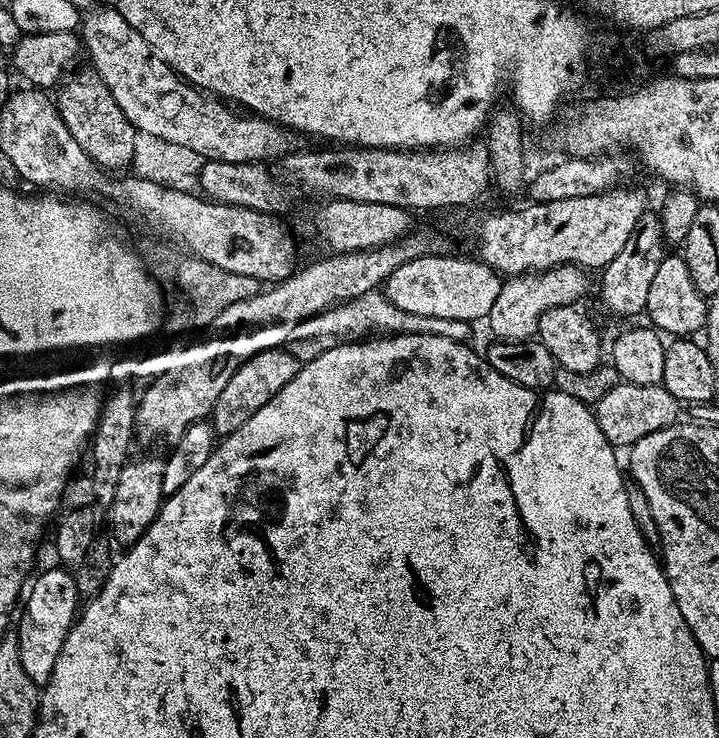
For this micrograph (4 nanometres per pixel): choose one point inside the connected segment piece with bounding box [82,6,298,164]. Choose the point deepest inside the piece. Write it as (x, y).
(153, 96)

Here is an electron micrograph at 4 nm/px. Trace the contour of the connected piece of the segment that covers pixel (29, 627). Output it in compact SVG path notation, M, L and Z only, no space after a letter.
M65 567L50 568L33 577L24 603L24 610L16 629L19 638L19 653L22 668L38 686L46 684L49 674L54 670L58 654L65 644L66 634L72 628L80 606L80 595L77 590L75 575Z

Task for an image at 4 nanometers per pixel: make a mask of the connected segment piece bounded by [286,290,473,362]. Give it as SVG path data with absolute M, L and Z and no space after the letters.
M383 291L367 292L347 300L341 304L334 304L324 312L311 316L309 320L303 320L290 334L286 349L298 361L307 362L318 358L326 350L330 350L339 344L350 344L363 341L373 334L403 334L417 332L418 334L434 334L438 338L450 338L451 340L467 341L472 332L473 325L467 320L458 318L426 318L422 314L410 314L394 302L390 302Z

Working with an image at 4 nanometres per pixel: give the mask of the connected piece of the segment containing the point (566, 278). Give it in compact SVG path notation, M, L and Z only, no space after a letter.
M561 265L544 271L511 275L499 288L498 296L486 317L495 339L525 340L533 337L538 330L537 318L550 307L573 305L583 292L586 275L575 265Z

